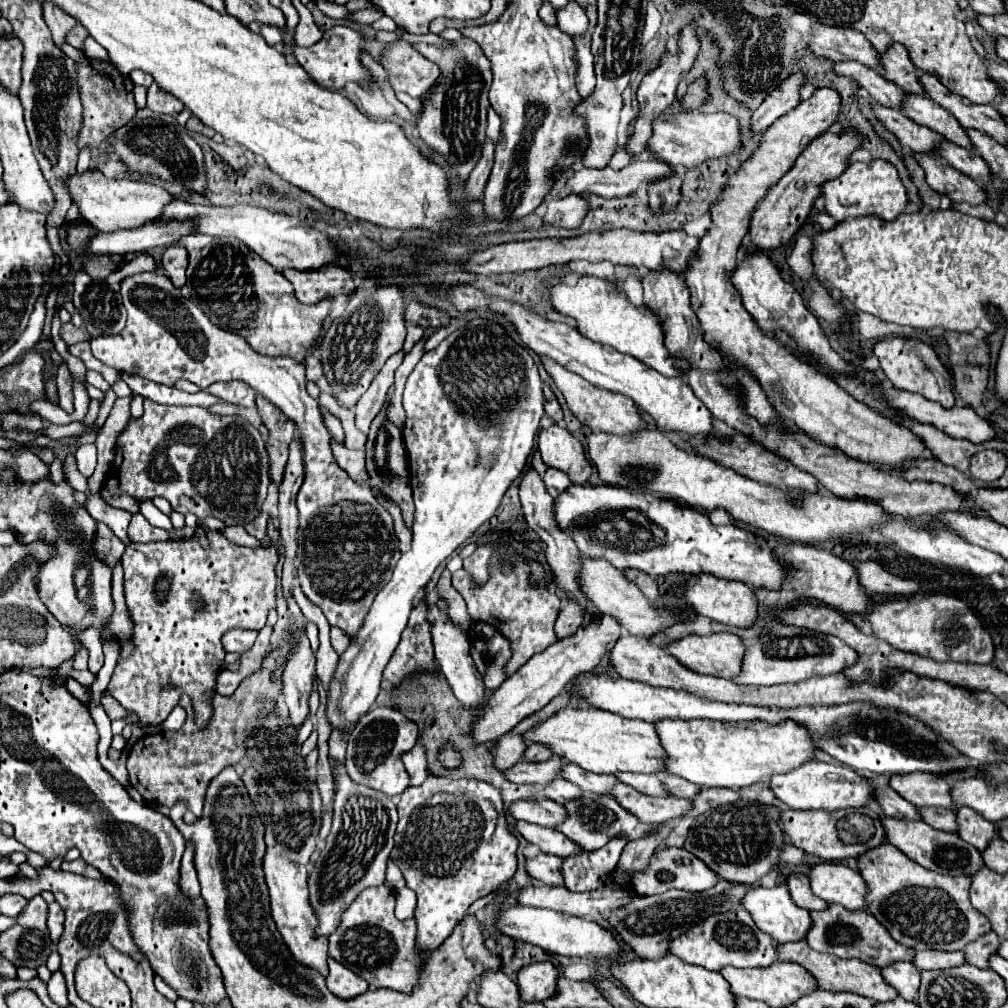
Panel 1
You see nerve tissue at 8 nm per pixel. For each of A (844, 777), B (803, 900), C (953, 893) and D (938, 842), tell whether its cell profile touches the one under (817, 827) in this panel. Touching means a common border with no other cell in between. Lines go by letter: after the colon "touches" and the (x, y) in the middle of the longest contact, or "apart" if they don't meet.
A: touches (820, 809)
B: apart
C: touches (869, 848)
D: touches (882, 828)

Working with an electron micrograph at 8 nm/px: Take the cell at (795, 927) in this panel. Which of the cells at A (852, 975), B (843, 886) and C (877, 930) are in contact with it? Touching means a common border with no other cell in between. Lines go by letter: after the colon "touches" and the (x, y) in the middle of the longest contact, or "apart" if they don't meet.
A: touches (791, 941)
B: apart
C: touches (809, 926)

